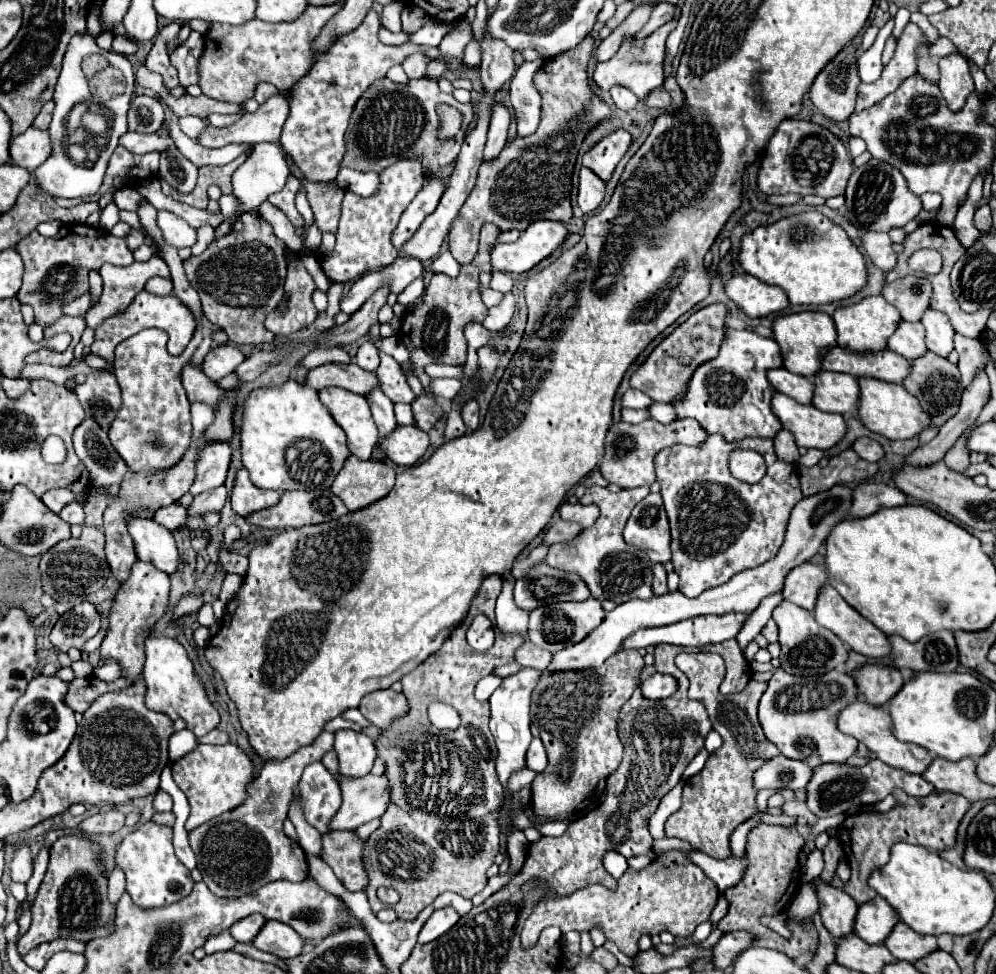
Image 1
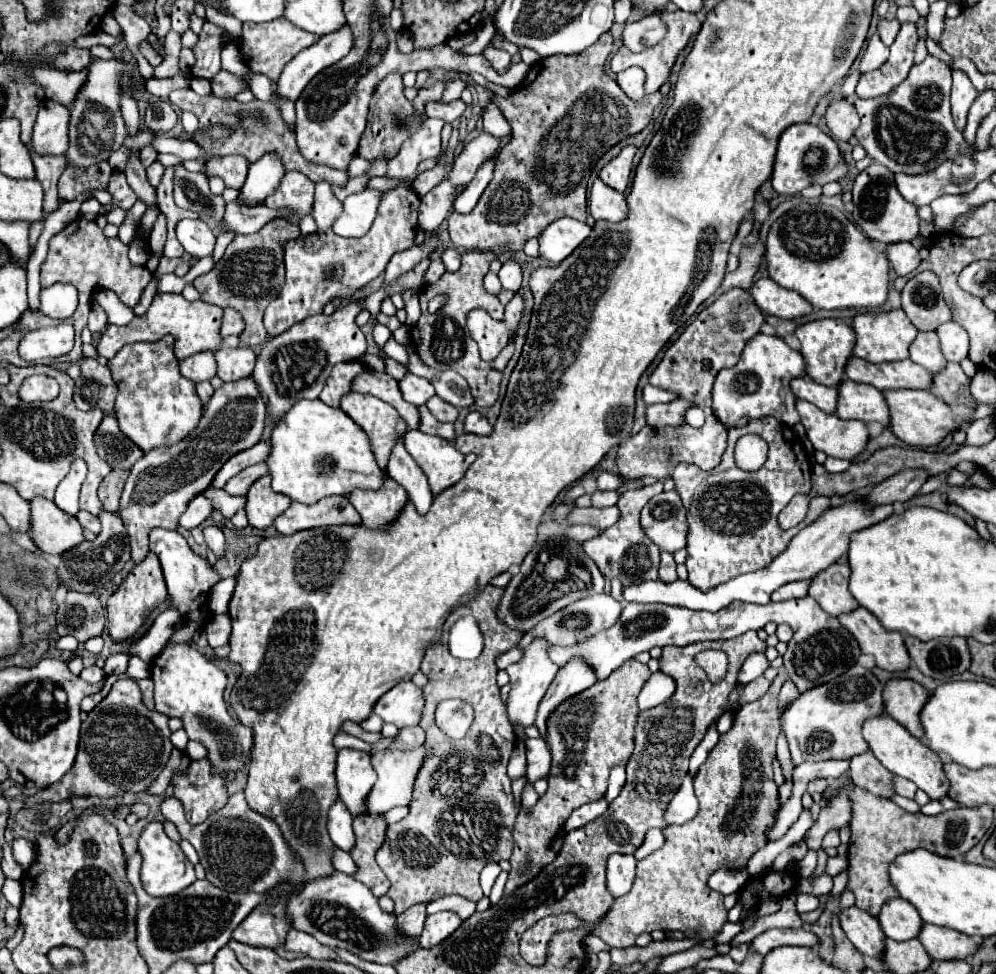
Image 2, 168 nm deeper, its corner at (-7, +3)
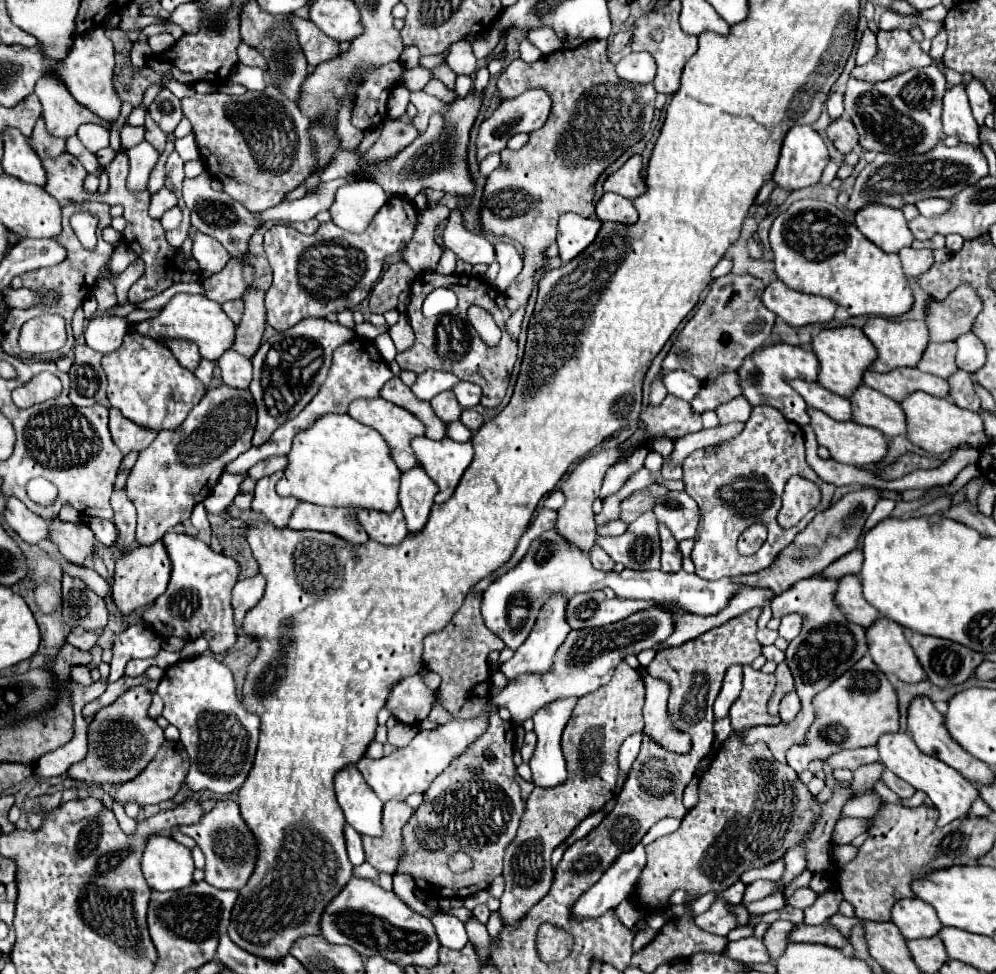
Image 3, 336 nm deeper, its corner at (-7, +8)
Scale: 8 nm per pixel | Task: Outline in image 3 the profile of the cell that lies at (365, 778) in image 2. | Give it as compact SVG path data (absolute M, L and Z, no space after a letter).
M346 766L336 774L336 798L346 822L362 836L382 836L382 802L364 782L356 766Z

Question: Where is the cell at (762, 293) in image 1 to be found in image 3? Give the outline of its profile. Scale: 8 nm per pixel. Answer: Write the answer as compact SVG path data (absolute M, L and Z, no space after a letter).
M772 280L766 286L762 300L768 310L772 310L778 318L794 328L806 324L826 324L834 318L834 312L838 308L834 300L796 292L780 280Z

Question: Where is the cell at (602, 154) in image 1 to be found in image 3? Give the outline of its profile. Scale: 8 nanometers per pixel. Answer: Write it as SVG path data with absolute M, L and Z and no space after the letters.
M638 154L632 156L620 170L608 176L604 182L604 190L620 194L628 200L642 196L646 192L646 182L642 178L642 158Z

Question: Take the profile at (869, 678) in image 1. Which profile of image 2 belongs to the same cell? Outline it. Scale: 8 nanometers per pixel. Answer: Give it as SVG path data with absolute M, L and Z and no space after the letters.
M890 679L884 685L884 709L890 717L902 723L914 737L922 737L918 713L926 703L926 689L912 679Z

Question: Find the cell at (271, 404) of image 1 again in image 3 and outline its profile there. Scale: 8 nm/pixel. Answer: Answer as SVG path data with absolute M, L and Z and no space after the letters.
M326 414L318 418L308 430L300 432L294 438L292 450L288 454L288 468L284 478L276 484L280 496L294 496L302 502L320 504L320 506L348 506L348 508L366 508L376 512L394 512L398 508L398 486L402 472L390 456L388 442L370 426L356 422L348 414Z

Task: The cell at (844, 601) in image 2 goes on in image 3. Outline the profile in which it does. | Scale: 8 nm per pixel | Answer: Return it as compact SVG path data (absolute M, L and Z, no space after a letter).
M856 576L840 578L836 604L850 622L864 628L880 618L878 610L872 604L868 604L866 598L862 596L862 584L856 580Z

